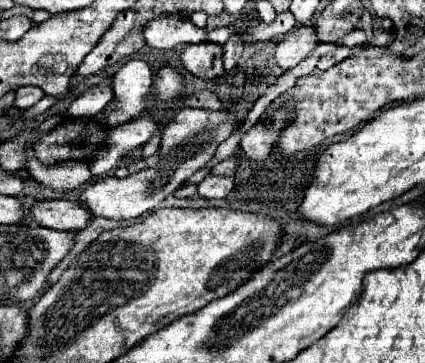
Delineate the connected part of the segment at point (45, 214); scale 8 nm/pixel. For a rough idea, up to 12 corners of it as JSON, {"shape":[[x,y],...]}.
{"shape":[[39,200],[29,212],[39,226],[83,230],[93,218],[71,200]]}

